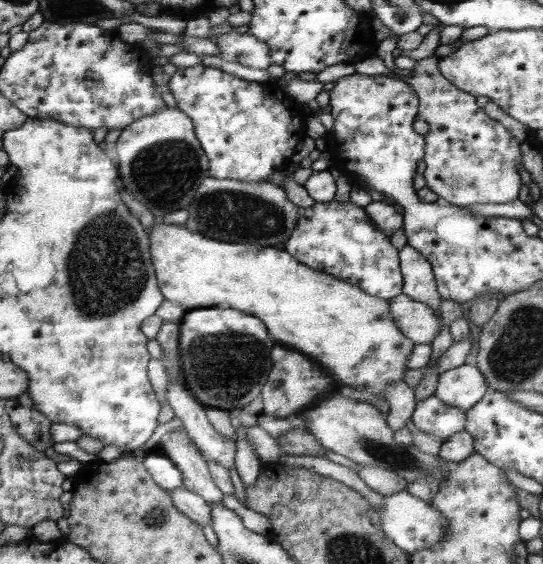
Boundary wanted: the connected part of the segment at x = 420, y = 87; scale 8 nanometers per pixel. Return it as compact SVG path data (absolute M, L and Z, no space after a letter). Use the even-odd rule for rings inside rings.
M432 54L426 58L416 60L409 77L400 77L413 90L417 97L417 115L428 124L426 138L425 162L422 174L426 187L438 195L439 201L451 205L464 207L467 204L503 204L517 198L519 192L519 174L517 166L521 164L521 152L517 148L517 140L499 124L498 121L487 118L475 105L475 97L469 92L459 90L454 83L450 83L438 70L438 58Z

